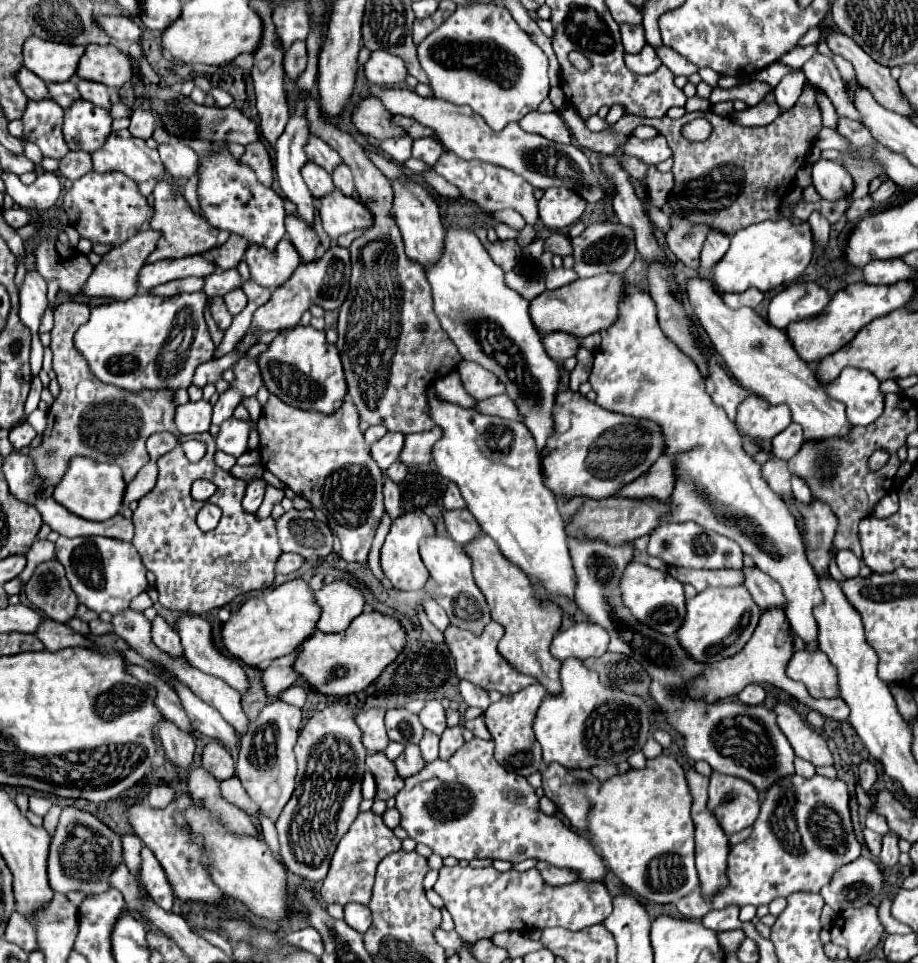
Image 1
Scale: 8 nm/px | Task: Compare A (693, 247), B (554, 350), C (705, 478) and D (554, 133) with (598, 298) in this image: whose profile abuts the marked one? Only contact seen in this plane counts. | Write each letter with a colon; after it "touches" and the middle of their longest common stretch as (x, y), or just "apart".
A: apart
B: touches (562, 331)
C: touches (619, 310)
D: apart

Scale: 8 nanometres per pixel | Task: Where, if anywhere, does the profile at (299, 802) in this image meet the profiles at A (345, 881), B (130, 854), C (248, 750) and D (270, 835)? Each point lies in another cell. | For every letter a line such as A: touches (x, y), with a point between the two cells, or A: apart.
A: touches (336, 847)
B: apart
C: touches (296, 769)
D: touches (278, 841)

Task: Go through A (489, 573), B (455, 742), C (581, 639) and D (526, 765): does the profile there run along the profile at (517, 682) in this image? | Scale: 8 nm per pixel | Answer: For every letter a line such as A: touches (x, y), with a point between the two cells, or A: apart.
A: touches (507, 659)
B: apart
C: apart
D: touches (520, 689)

